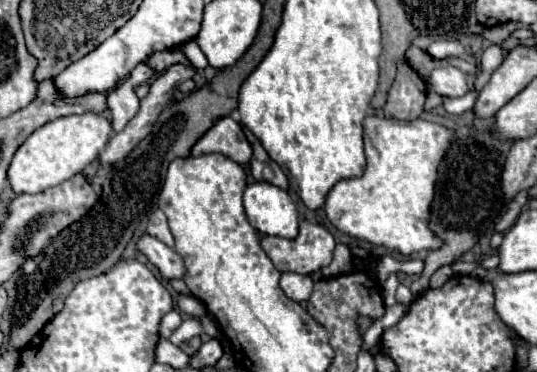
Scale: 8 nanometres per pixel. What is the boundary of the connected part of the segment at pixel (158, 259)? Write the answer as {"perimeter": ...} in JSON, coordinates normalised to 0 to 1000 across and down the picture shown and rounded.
{"perimeter":[[[274,624],[263,629],[255,667],[259,667],[263,683],[270,683],[277,694],[281,710],[289,710],[296,720],[296,731],[307,747],[341,747],[341,737],[345,737],[341,699],[333,694],[333,683],[326,683],[322,667],[307,661],[304,651],[277,634]]]}

